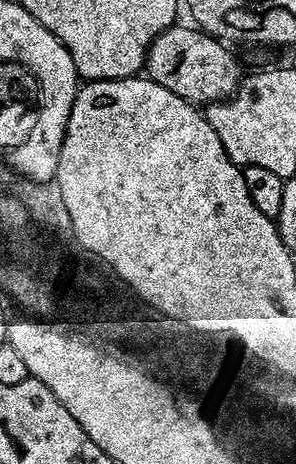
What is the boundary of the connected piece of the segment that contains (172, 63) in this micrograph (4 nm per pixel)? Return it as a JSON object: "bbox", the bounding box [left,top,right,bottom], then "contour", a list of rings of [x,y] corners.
{"bbox":[144,25,242,105],"contour":[[[195,25],[180,26],[168,27],[150,45],[148,57],[144,60],[147,78],[193,105],[207,105],[229,99],[240,86],[242,78],[240,63],[232,52],[235,50]]]}

